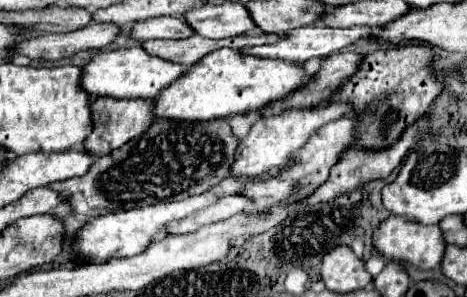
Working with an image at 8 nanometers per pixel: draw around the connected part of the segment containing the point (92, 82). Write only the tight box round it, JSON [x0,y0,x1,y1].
[80,47,186,99]

